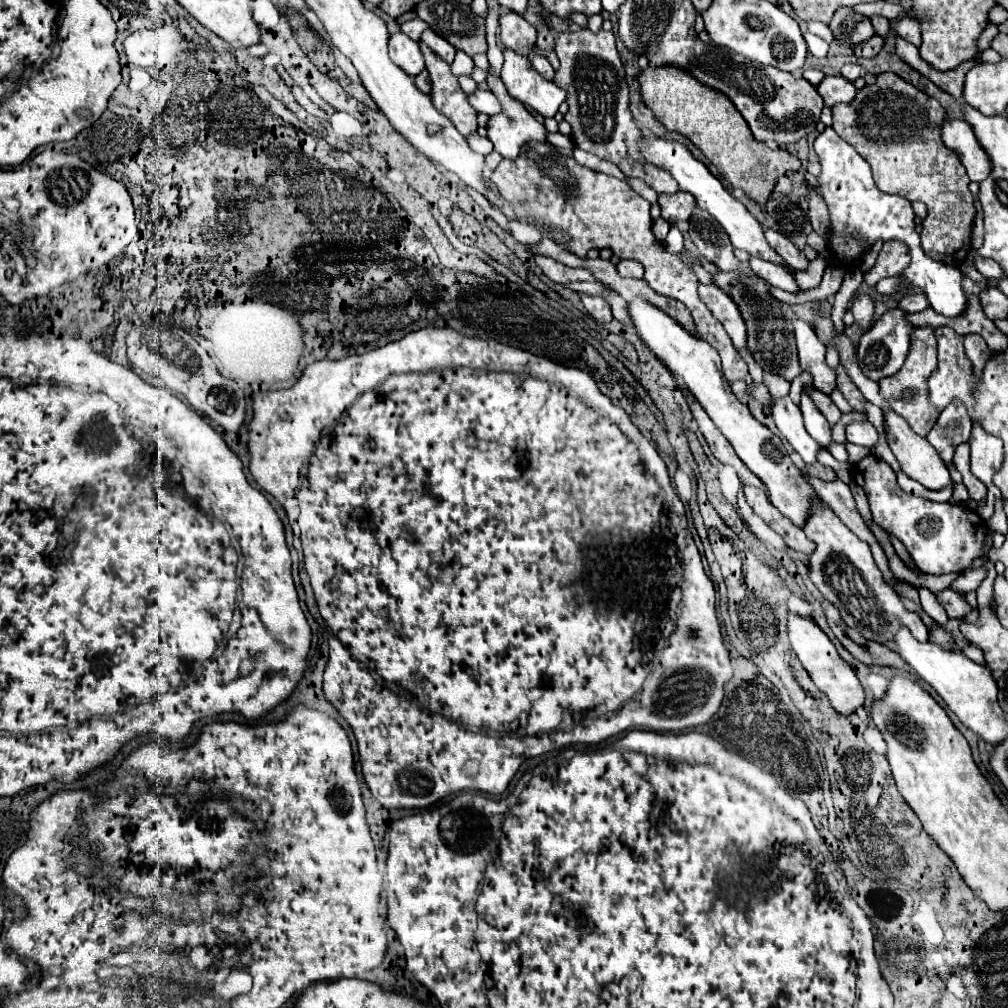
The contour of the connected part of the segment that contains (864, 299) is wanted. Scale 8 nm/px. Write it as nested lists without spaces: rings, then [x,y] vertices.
[[[858,293],[852,301],[852,313],[854,313],[856,323],[862,329],[868,329],[872,325],[872,317],[874,317],[874,301],[870,299],[870,295]]]

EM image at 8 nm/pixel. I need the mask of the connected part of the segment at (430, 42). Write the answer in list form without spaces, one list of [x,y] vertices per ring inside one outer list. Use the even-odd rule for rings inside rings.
[[[426,29],[424,33],[422,33],[422,39],[420,41],[424,41],[436,55],[440,55],[446,63],[452,63],[454,61],[454,53],[456,53],[456,49],[448,43],[448,41],[444,41],[440,35],[436,35],[432,29]]]

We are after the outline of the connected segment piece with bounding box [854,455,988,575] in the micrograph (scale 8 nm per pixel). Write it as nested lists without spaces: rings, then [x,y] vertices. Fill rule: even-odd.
[[[868,455],[854,465],[854,481],[864,489],[874,521],[890,535],[896,535],[908,549],[914,563],[928,575],[944,573],[962,573],[972,567],[972,561],[982,555],[982,545],[988,533],[984,519],[960,505],[934,503],[916,495],[910,495],[900,489],[896,483],[896,473],[892,467]],[[970,517],[970,519],[968,519]],[[976,517],[976,519],[974,519]]]

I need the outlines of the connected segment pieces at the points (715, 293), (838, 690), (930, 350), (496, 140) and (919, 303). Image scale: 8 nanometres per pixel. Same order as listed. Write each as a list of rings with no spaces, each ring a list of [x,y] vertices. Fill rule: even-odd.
[[[698,283],[698,295],[704,305],[712,311],[712,315],[724,325],[728,331],[734,347],[740,351],[746,347],[746,325],[734,301],[716,285],[702,285]]]
[[[788,615],[788,637],[790,637],[790,645],[794,649],[794,653],[798,655],[800,663],[804,665],[804,669],[808,671],[810,679],[814,681],[814,685],[826,693],[826,697],[830,699],[832,707],[842,713],[842,715],[852,715],[858,707],[864,705],[864,687],[860,685],[854,669],[838,655],[834,643],[828,639],[828,635],[812,621],[806,617],[798,617],[798,615]]]
[[[914,327],[910,351],[908,351],[908,357],[906,357],[902,369],[896,375],[884,377],[878,383],[880,395],[888,401],[890,409],[894,409],[900,417],[904,417],[908,421],[908,425],[922,437],[926,437],[930,433],[930,429],[936,425],[938,415],[940,415],[940,411],[936,411],[936,407],[928,399],[928,377],[934,373],[936,367],[938,367],[938,363],[936,363],[934,329],[932,327]]]
[[[488,67],[488,77],[486,77],[486,83],[490,87],[490,91],[496,95],[496,99],[500,101],[502,105],[502,111],[492,115],[486,123],[486,137],[492,141],[494,145],[494,151],[498,151],[502,157],[506,159],[516,159],[520,155],[520,149],[524,147],[524,143],[530,143],[530,141],[546,141],[546,127],[542,123],[538,123],[534,119],[534,115],[530,111],[526,111],[526,107],[516,101],[508,91],[506,91],[506,85],[502,83],[500,75],[494,73],[492,67]]]
[[[912,293],[912,295],[904,295],[900,301],[898,301],[898,309],[906,311],[906,313],[918,313],[918,311],[924,311],[928,305],[928,299],[922,295],[922,293]]]

